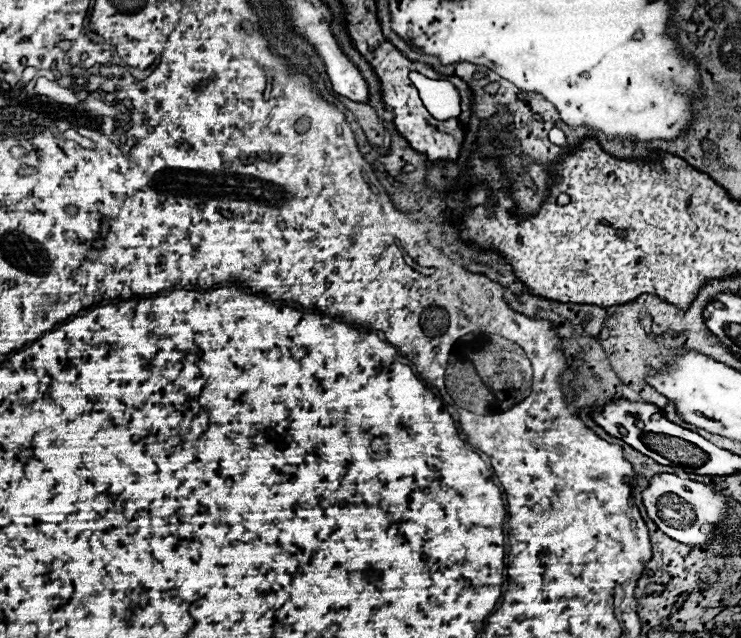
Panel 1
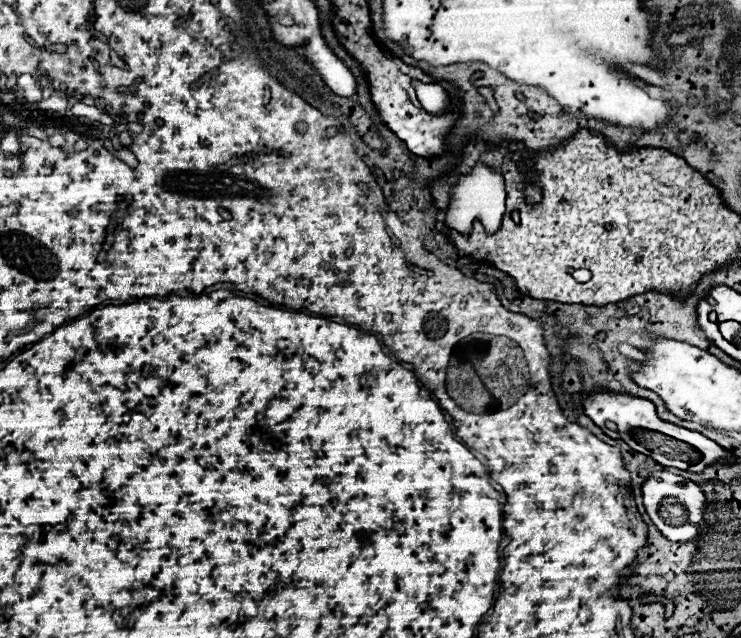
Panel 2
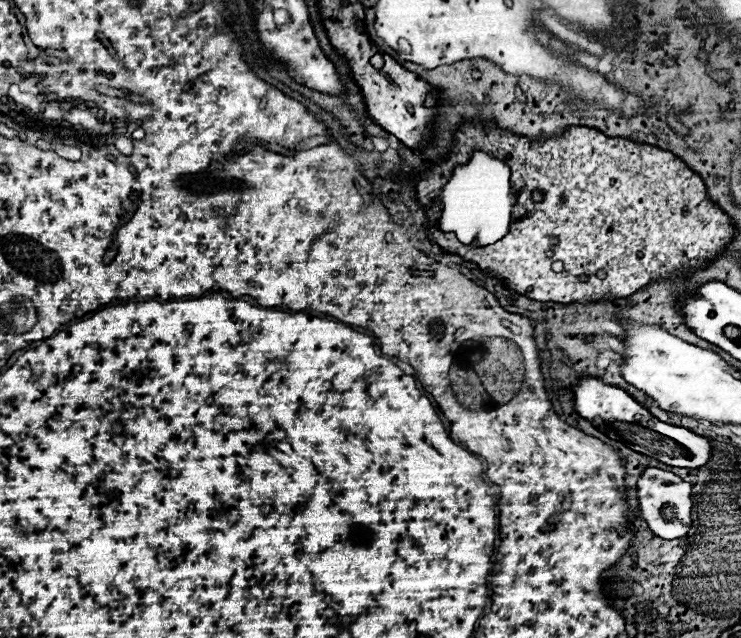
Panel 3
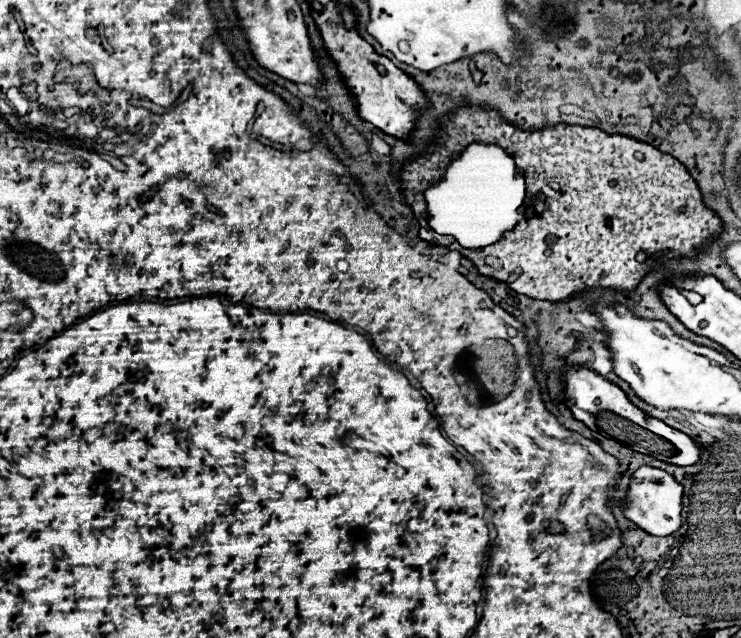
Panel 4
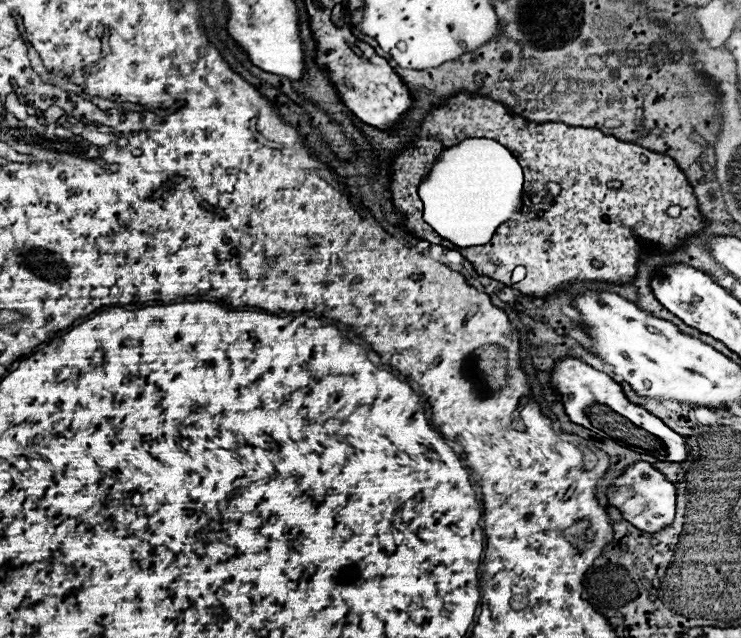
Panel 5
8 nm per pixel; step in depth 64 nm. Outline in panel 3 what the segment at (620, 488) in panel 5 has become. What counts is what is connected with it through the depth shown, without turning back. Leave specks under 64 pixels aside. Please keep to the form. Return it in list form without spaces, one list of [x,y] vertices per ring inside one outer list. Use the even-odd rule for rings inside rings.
[[[646,468],[638,480],[638,500],[640,500],[640,516],[648,522],[650,530],[664,538],[664,540],[674,540],[674,538],[684,538],[690,530],[692,524],[692,508],[694,508],[694,498],[692,498],[692,484],[684,482],[680,476],[658,470],[658,468]],[[670,508],[674,512],[672,520],[666,520],[662,510]]]

